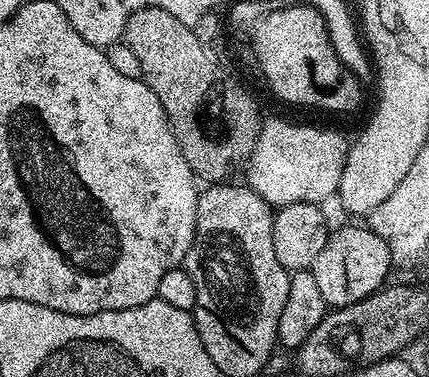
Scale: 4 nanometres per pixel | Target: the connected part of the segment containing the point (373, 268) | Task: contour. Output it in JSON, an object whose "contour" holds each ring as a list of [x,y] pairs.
{"contour":[[[369,226],[338,227],[335,231],[333,228],[327,234],[324,249],[320,249],[320,257],[316,257],[312,268],[316,286],[320,288],[327,308],[347,307],[382,290],[392,271],[390,252],[384,238],[370,230]]]}

